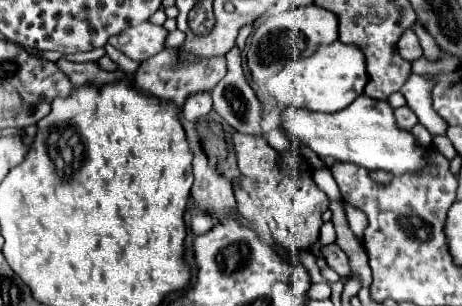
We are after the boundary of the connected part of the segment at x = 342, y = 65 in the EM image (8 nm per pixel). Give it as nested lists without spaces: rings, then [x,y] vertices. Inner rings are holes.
[[[333,42],[329,46],[317,46],[317,50],[309,58],[287,62],[279,74],[269,78],[267,88],[271,98],[281,106],[293,104],[331,114],[347,108],[357,96],[361,96],[367,80],[365,54],[357,46]]]

